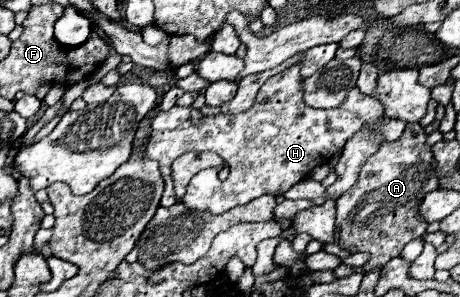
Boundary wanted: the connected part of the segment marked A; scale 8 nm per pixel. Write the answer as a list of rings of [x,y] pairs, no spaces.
[[[406,124],[404,134],[396,142],[384,142],[364,164],[356,184],[336,200],[336,234],[340,246],[354,252],[370,252],[372,256],[364,264],[364,274],[368,268],[384,266],[394,256],[400,256],[408,242],[426,232],[428,224],[420,218],[418,208],[424,196],[440,186],[436,160],[426,138],[420,124]]]

